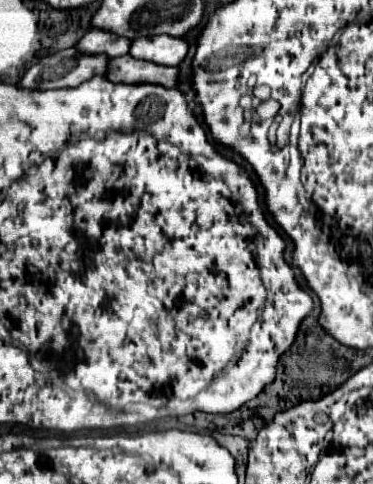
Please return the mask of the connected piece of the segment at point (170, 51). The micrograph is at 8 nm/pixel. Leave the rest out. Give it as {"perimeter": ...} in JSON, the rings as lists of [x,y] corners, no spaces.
{"perimeter":[[[146,36],[130,44],[130,56],[136,60],[148,60],[162,66],[178,66],[188,52],[188,42],[184,38],[172,36]]]}

